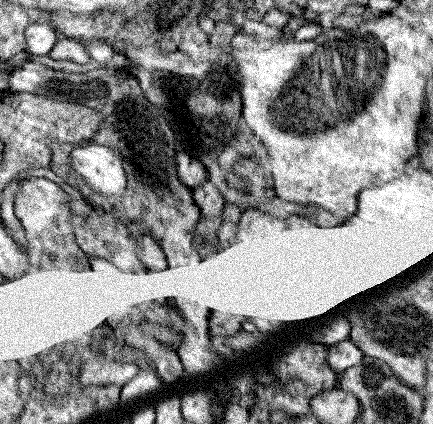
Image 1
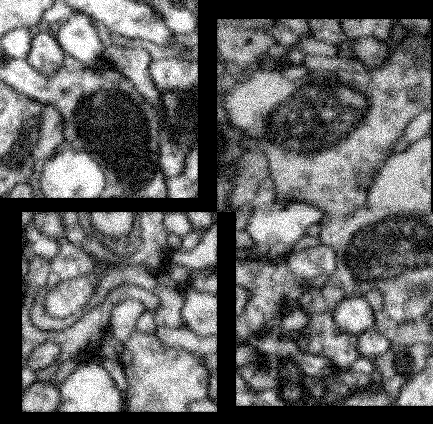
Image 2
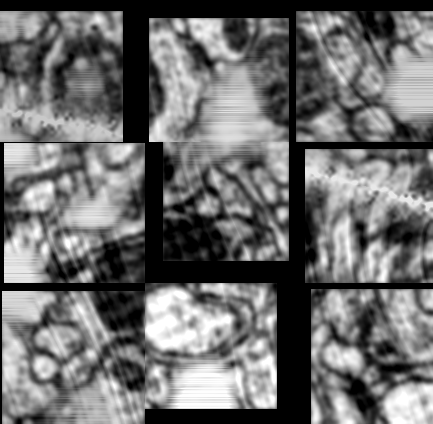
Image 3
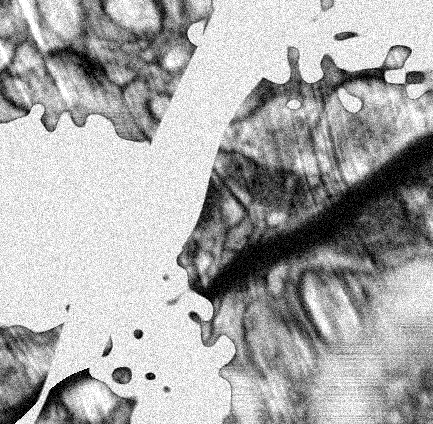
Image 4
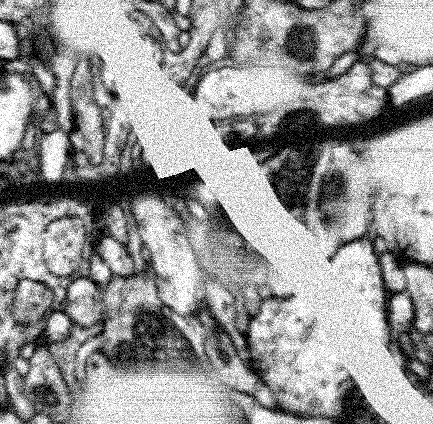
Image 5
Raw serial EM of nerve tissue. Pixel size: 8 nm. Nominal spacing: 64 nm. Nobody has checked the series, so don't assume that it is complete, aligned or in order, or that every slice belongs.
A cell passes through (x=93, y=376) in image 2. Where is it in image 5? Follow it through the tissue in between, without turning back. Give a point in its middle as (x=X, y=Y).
(x=0, y=125)

